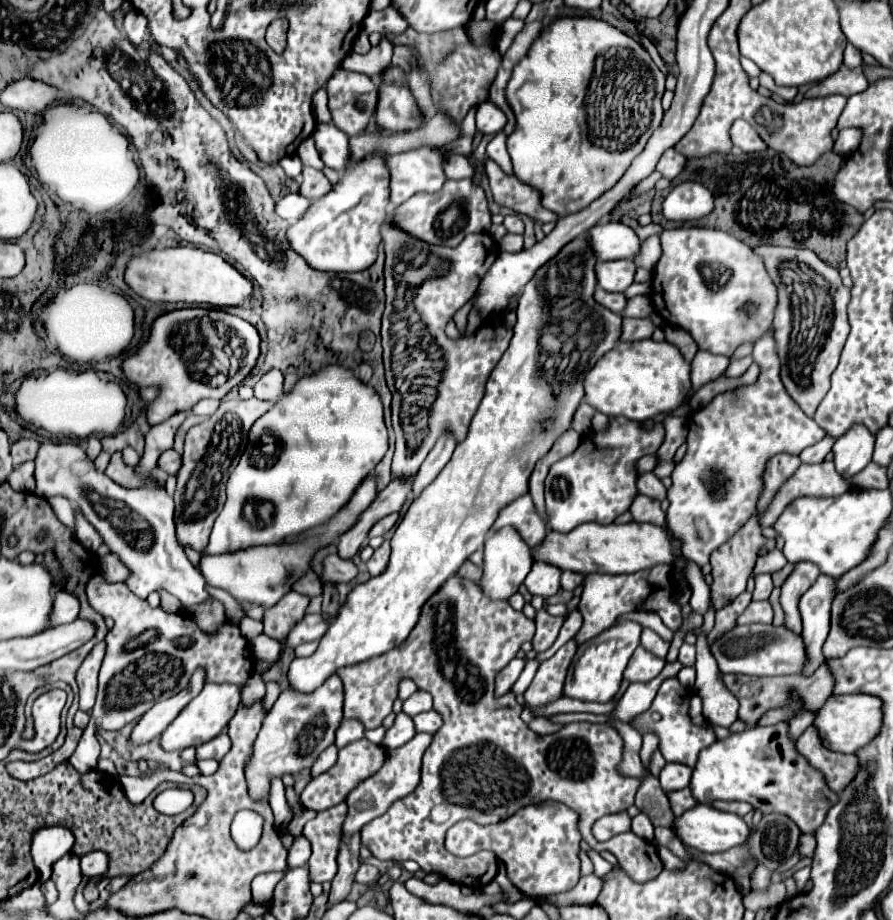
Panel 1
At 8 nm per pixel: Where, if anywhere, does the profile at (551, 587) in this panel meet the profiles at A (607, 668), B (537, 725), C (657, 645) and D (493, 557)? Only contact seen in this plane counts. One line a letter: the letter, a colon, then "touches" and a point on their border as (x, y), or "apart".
A: apart
B: apart
C: apart
D: touches (528, 573)

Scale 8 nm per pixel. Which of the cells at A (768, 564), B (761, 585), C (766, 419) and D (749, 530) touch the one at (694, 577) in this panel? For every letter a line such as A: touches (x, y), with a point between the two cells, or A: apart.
A: apart
B: apart
C: touches (693, 562)
D: touches (710, 591)

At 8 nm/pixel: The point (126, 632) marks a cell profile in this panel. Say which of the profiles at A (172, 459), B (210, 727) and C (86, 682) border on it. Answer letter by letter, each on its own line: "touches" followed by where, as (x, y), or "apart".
A: apart
B: touches (224, 682)
C: touches (98, 674)

